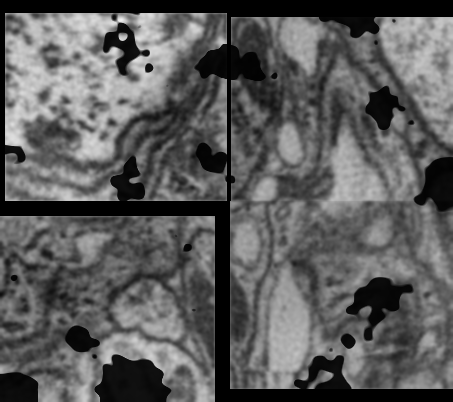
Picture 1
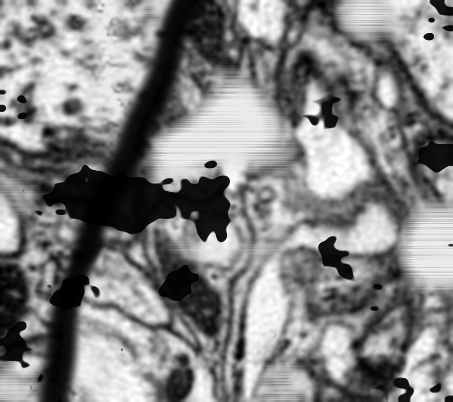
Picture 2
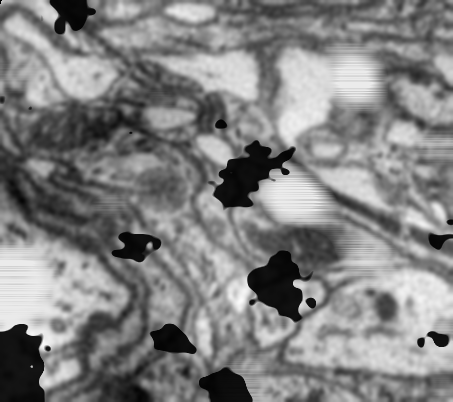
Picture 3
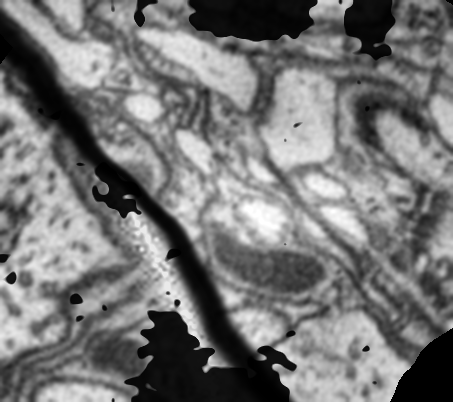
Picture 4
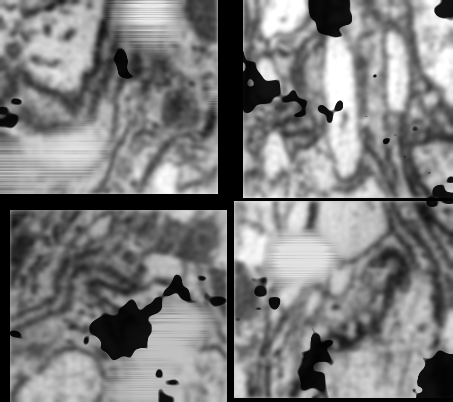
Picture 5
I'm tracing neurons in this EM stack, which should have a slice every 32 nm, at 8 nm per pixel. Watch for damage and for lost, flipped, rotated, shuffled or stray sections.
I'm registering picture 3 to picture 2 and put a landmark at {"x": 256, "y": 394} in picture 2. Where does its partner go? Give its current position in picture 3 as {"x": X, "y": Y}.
{"x": 441, "y": 220}

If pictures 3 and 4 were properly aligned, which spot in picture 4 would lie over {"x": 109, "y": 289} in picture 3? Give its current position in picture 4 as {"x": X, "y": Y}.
{"x": 114, "y": 250}

